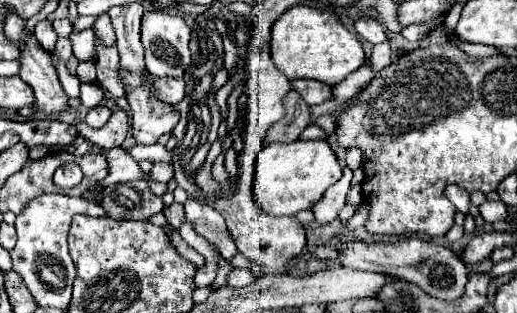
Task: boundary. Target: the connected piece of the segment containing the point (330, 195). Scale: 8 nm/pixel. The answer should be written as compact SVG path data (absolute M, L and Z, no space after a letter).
M344 167L344 175L340 177L340 181L336 181L330 189L326 189L322 201L318 201L312 207L318 223L330 223L338 217L340 209L346 205L346 193L350 189L350 181L352 181L352 169Z

